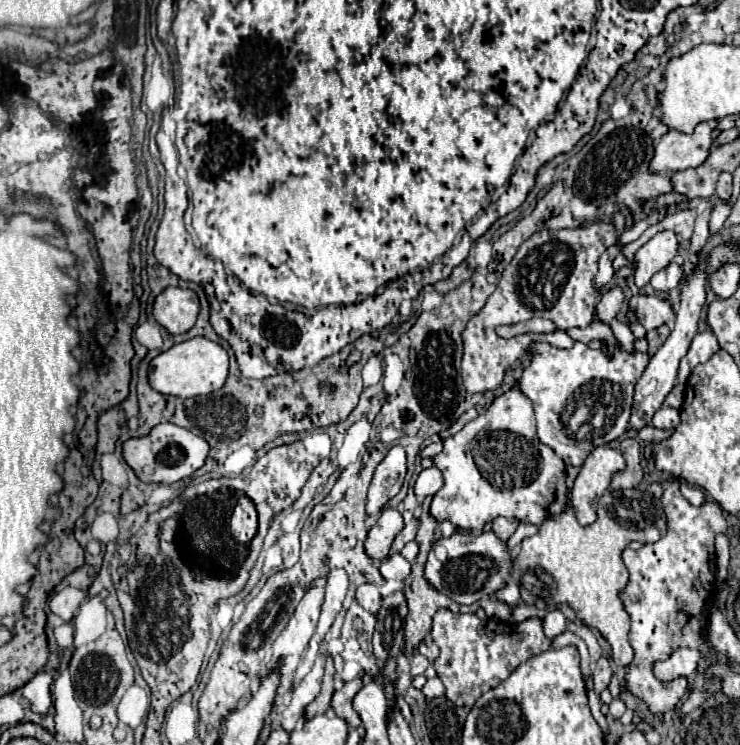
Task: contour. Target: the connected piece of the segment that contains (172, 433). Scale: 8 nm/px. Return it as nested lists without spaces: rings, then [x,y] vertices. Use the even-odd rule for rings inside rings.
[[[160,423],[150,431],[150,435],[128,439],[124,443],[124,459],[144,483],[176,483],[184,477],[190,477],[206,463],[208,453],[210,447],[202,437],[174,423]]]

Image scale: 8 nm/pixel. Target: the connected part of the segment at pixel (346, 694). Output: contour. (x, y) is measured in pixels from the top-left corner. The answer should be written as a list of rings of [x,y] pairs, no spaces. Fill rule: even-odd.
[[[356,677],[348,683],[344,683],[344,687],[340,691],[334,693],[332,697],[332,709],[336,711],[338,717],[342,717],[350,727],[360,727],[362,725],[362,719],[360,715],[356,713],[356,709],[352,707],[352,699],[354,695],[362,689],[362,677]]]

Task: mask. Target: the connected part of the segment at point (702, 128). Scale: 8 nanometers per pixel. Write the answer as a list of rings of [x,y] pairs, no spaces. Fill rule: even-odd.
[[[700,123],[692,135],[672,129],[654,149],[652,171],[674,173],[690,167],[700,167],[710,155],[710,145],[712,127],[708,123]]]

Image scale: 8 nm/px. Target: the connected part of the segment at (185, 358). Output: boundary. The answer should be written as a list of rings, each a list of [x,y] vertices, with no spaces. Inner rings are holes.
[[[194,337],[154,357],[150,363],[148,379],[150,385],[162,395],[174,395],[180,399],[210,395],[218,391],[228,379],[228,353],[218,343],[206,337]]]

